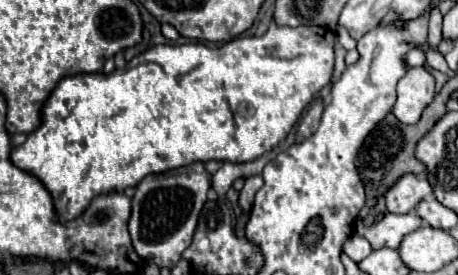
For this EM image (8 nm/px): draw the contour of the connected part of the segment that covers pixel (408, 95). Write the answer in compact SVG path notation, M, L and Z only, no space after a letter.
M410 67L398 81L398 99L392 113L402 123L416 123L434 97L434 77L426 67Z

